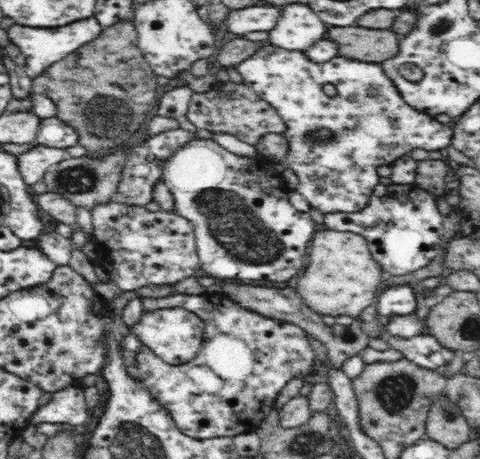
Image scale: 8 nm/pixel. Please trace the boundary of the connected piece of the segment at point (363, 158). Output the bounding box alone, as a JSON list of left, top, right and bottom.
[234,44,452,214]

